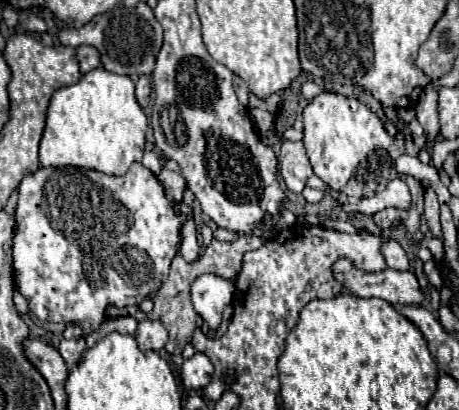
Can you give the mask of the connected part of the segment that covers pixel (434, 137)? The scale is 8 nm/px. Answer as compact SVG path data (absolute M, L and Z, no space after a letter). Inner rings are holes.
M427 83L419 101L417 101L415 113L417 113L417 121L425 129L429 145L435 145L439 141L441 125L439 125L439 111L437 109L439 109L437 107L437 87L433 83Z

